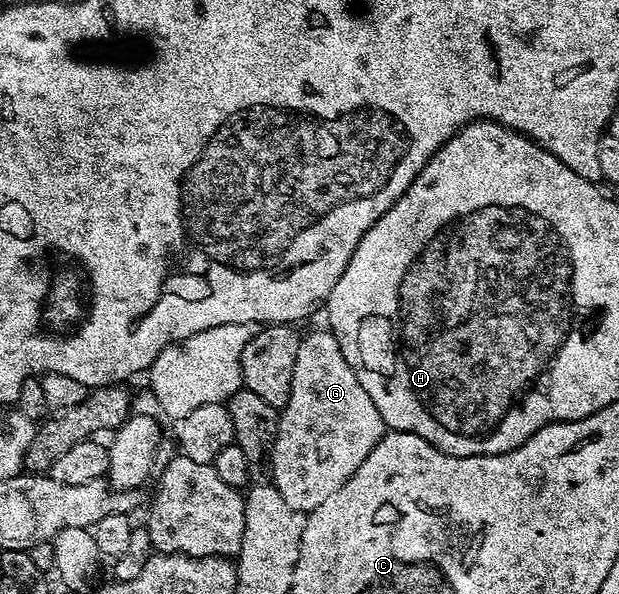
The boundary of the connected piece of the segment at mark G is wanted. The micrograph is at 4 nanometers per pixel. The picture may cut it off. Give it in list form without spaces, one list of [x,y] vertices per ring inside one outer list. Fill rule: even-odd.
[[[318,328],[315,334],[303,337],[296,356],[296,372],[292,374],[292,392],[286,405],[281,407],[278,435],[272,455],[272,485],[275,486],[292,509],[309,512],[320,508],[336,488],[340,488],[364,464],[368,452],[376,448],[384,433],[382,417],[372,404],[372,396],[364,392],[356,372],[347,362],[336,336],[329,329]]]

